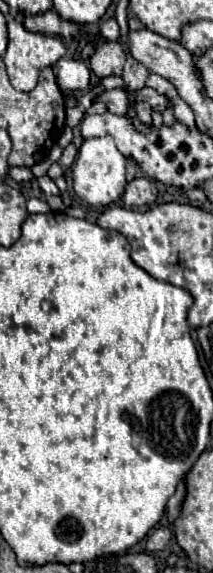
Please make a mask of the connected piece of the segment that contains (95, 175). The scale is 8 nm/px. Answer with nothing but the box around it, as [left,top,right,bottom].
[72,135,126,207]

